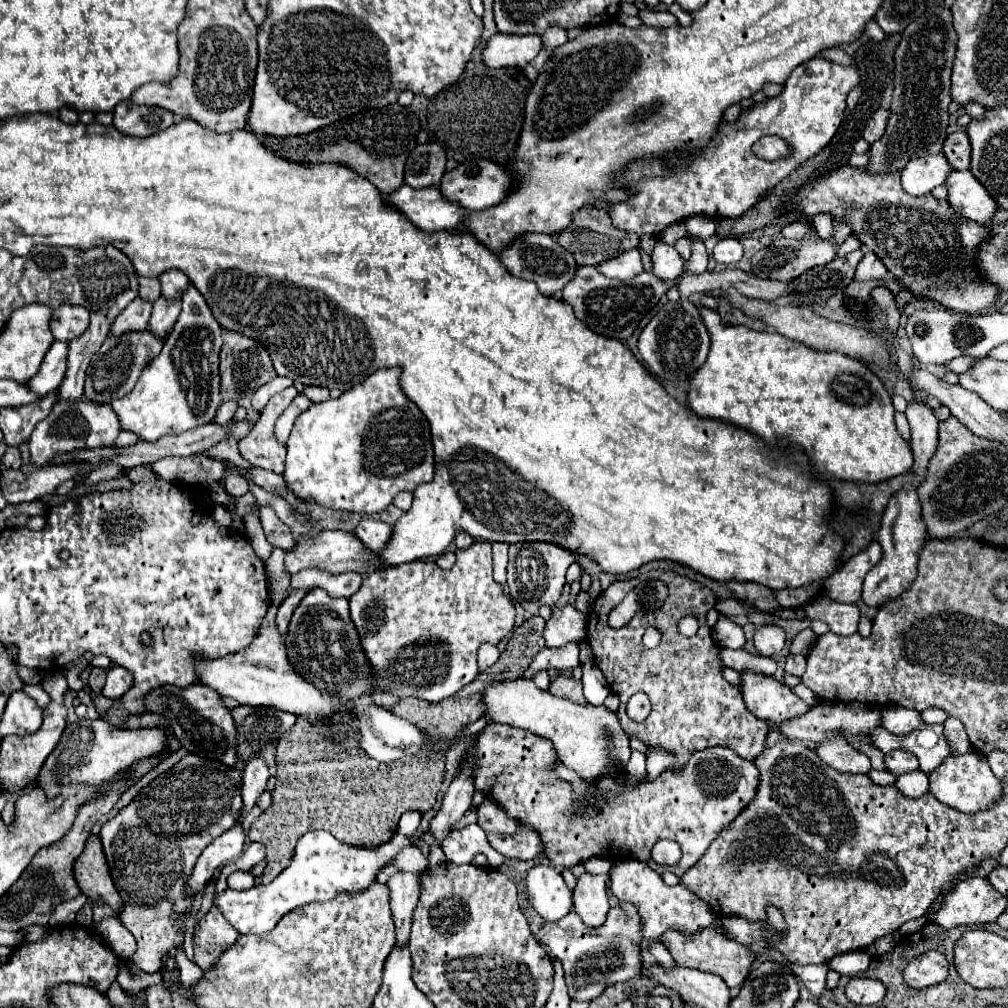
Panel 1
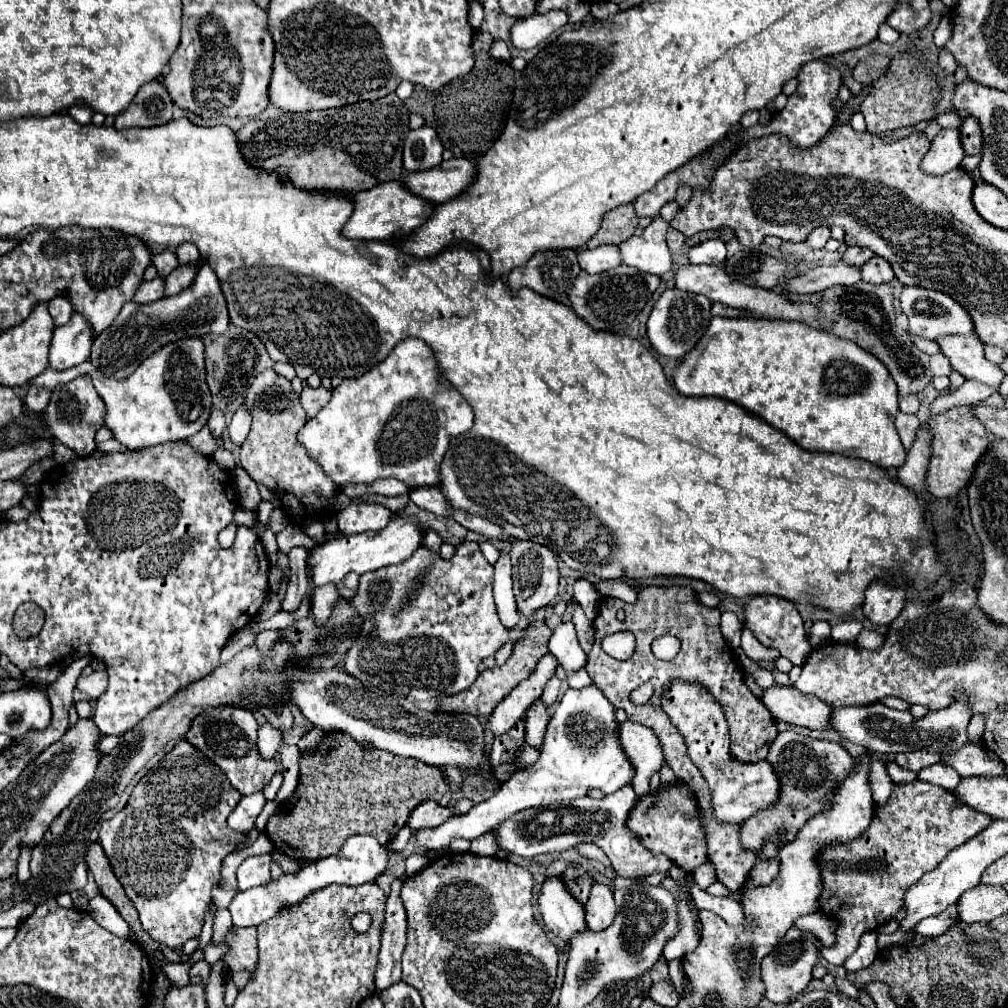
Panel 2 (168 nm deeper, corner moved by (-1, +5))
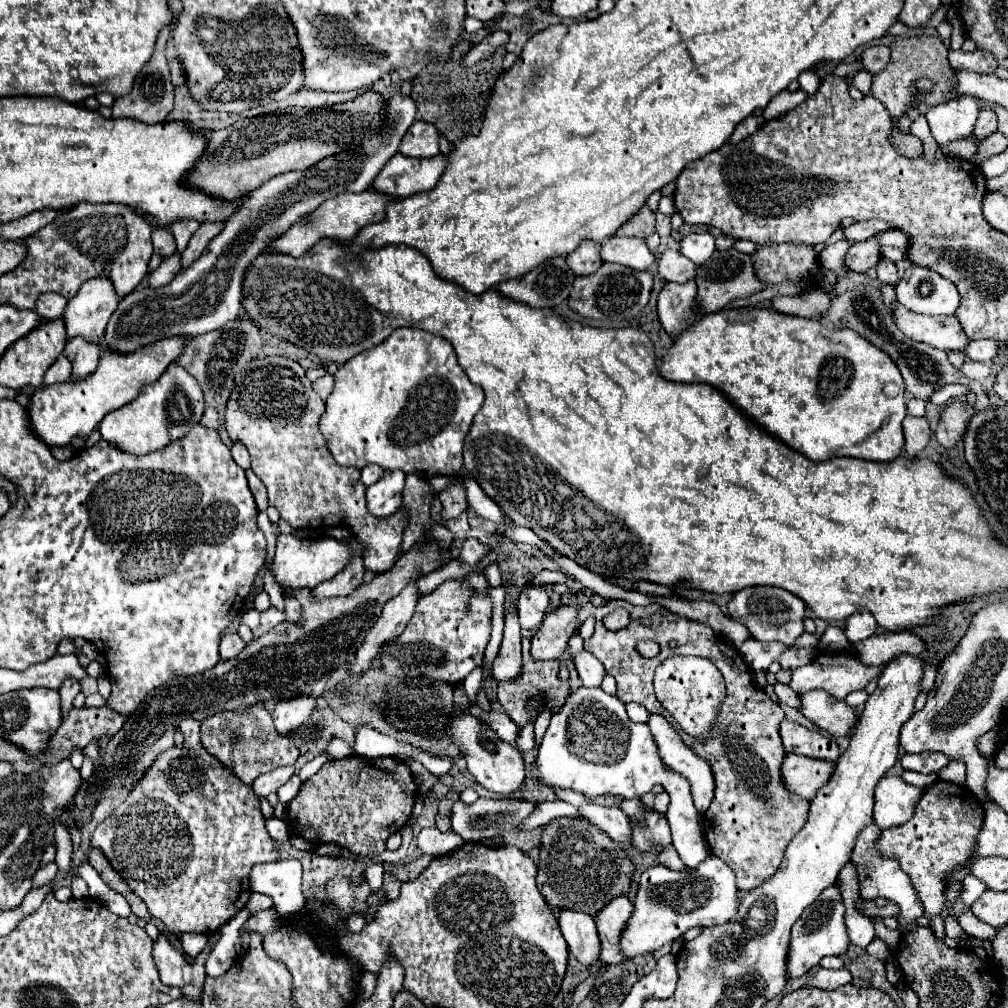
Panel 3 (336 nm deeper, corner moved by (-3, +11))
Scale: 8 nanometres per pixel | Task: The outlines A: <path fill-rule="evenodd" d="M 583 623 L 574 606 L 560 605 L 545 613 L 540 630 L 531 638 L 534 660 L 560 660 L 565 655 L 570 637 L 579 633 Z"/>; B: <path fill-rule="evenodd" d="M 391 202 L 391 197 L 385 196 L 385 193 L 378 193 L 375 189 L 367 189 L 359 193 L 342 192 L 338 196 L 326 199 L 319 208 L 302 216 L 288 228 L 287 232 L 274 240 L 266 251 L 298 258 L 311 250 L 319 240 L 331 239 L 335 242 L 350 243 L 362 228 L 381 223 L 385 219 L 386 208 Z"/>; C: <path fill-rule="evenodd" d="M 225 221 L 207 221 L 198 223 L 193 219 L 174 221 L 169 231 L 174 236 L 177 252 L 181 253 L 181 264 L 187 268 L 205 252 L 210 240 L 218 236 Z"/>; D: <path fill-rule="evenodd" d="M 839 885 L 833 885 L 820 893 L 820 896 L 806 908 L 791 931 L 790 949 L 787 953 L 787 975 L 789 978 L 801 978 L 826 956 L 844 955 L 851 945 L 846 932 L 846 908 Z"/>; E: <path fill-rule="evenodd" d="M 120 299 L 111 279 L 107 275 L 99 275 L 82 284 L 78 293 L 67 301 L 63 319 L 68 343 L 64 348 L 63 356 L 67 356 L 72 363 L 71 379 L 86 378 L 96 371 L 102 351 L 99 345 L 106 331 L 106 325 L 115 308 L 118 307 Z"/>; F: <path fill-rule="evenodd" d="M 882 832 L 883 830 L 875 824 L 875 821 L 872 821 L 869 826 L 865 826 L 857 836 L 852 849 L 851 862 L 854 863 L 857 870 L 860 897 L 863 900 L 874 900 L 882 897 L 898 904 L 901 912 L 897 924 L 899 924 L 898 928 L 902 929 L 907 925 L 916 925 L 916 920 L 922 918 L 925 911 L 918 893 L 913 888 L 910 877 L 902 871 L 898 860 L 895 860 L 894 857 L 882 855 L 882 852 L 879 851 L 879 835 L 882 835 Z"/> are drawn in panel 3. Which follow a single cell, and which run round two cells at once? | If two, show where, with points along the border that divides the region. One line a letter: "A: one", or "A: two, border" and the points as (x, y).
A: one
B: one
C: two, border (200, 223), (189, 237), (182, 252)
D: one
E: two, border (68, 339), (79, 334), (98, 345)
F: one

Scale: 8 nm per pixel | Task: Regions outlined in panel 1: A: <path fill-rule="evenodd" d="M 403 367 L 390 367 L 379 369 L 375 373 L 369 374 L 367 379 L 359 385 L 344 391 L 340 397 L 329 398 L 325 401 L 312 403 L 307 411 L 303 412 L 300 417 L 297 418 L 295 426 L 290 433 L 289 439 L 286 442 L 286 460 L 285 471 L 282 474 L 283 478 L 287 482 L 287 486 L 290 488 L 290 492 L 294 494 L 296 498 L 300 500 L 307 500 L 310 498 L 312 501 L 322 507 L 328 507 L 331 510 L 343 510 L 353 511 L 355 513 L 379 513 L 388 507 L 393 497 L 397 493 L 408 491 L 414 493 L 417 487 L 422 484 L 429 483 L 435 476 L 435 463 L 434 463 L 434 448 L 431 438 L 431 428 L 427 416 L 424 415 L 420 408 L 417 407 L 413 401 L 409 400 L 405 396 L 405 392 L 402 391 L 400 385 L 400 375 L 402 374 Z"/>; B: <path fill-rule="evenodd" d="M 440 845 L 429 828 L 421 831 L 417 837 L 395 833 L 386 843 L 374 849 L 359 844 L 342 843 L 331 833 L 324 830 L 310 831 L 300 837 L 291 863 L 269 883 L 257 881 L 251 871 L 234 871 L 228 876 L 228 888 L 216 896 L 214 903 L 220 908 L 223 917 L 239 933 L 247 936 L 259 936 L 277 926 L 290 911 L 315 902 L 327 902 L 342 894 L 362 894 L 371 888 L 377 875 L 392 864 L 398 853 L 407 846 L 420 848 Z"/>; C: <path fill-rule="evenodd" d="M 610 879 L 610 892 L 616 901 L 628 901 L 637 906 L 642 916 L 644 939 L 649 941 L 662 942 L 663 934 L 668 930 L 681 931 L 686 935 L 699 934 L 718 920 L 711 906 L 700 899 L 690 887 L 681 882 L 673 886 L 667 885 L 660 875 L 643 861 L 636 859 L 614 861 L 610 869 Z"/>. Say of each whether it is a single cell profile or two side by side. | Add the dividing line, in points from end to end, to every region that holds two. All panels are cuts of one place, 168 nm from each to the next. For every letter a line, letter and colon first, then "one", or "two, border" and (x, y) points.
A: one
B: two, border (257, 881), (250, 889), (235, 890), (228, 888)
C: one

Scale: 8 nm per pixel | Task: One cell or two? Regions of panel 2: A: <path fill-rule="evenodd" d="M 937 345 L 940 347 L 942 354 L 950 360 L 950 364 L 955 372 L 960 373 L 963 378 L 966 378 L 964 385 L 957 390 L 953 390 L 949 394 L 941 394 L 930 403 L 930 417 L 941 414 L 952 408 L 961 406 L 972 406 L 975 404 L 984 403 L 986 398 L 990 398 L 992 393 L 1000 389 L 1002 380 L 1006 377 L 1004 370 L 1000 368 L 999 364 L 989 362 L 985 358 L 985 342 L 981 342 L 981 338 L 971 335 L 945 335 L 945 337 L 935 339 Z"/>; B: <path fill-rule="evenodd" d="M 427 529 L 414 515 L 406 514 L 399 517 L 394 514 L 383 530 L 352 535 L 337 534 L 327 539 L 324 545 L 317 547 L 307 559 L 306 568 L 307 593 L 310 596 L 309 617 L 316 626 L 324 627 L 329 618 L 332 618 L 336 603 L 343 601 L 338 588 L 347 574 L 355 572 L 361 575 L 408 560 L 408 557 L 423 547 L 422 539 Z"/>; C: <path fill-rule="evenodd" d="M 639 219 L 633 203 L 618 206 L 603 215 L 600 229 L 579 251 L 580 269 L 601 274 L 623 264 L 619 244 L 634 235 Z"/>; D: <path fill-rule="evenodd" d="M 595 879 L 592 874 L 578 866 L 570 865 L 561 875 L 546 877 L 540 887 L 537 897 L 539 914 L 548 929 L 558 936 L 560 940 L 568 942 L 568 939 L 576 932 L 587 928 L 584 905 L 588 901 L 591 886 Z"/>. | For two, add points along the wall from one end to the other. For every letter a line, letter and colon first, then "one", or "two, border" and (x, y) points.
A: two, border (966, 380), (971, 379), (983, 383), (993, 391)
B: two, border (307, 565), (310, 566), (312, 580), (317, 585), (331, 582), (338, 585)
C: two, border (618, 245), (602, 244), (592, 248), (584, 248)
D: two, border (561, 875), (560, 878), (565, 888), (583, 905)

